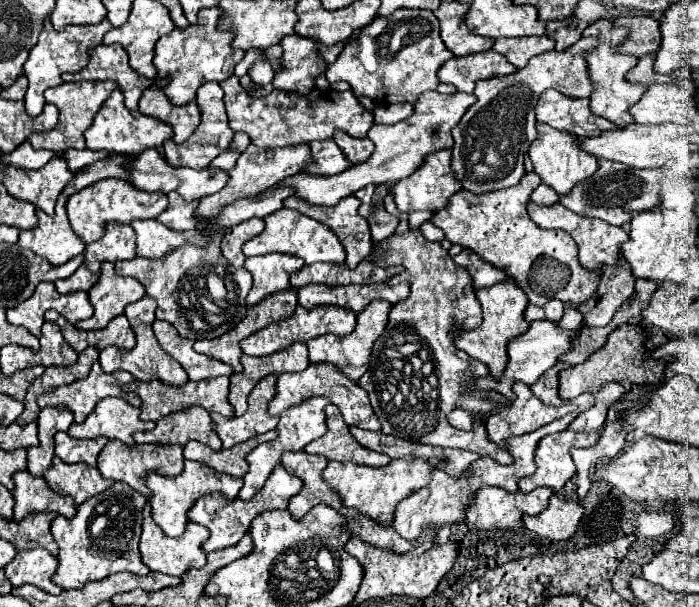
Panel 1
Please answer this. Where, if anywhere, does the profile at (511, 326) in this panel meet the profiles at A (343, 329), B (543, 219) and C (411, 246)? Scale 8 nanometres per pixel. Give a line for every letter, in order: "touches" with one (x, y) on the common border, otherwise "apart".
A: apart
B: apart
C: touches (470, 355)

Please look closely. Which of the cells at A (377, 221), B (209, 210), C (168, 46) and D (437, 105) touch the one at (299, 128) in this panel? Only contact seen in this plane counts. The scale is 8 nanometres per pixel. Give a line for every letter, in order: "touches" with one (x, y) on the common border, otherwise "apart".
A: apart
B: touches (279, 146)
C: touches (225, 78)
D: touches (369, 128)

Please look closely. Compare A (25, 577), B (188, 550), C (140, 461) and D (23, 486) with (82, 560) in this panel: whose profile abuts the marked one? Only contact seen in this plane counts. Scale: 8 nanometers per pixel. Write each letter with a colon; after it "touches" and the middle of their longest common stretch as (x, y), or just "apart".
A: touches (54, 573)
B: touches (139, 540)
C: touches (129, 486)
D: touches (68, 517)

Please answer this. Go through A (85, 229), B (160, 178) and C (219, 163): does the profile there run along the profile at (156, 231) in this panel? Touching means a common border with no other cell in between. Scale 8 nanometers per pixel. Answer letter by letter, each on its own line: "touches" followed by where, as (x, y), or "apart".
A: touches (142, 219)
B: apart
C: apart

